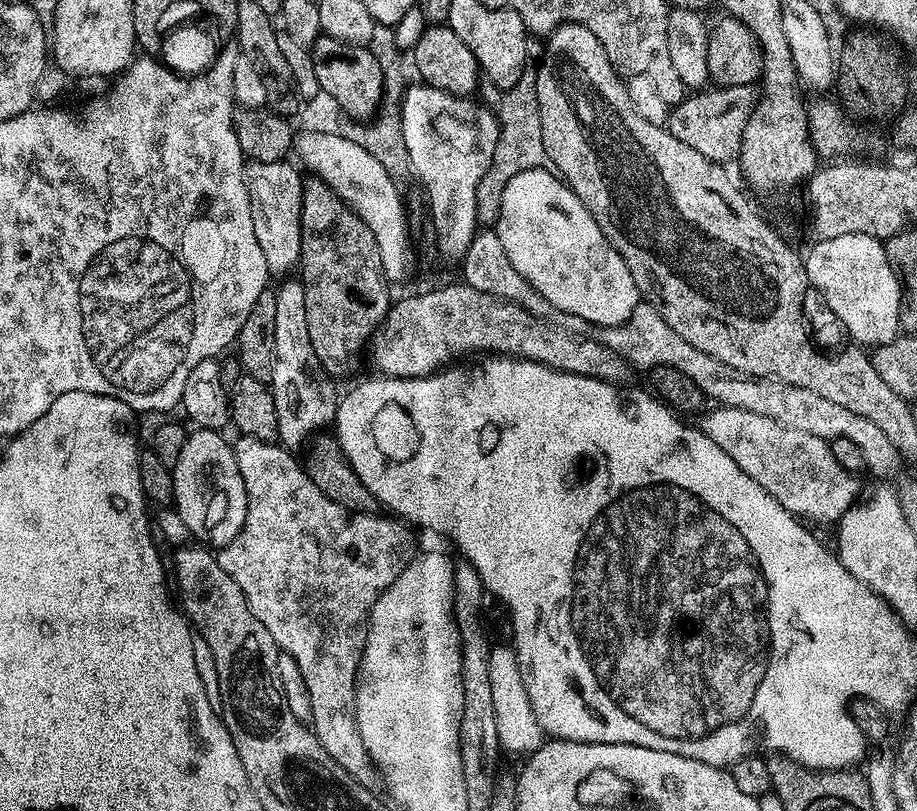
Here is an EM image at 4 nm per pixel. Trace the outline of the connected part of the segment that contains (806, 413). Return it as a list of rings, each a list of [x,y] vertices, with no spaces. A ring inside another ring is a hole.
[[[641,302],[630,314],[625,324],[613,328],[596,328],[594,339],[605,348],[614,350],[633,369],[651,370],[658,366],[674,366],[674,370],[682,370],[686,378],[691,378],[694,386],[702,390],[709,401],[725,408],[741,408],[754,414],[762,414],[766,418],[774,418],[774,422],[782,422],[782,426],[794,426],[794,430],[806,430],[806,434],[814,434],[829,442],[838,437],[850,438],[858,450],[864,455],[865,465],[870,469],[880,468],[892,459],[897,459],[895,446],[870,422],[870,418],[862,418],[862,414],[854,414],[854,410],[846,410],[846,406],[838,406],[838,402],[830,402],[830,398],[822,398],[814,390],[799,388],[793,384],[783,384],[775,378],[763,376],[745,376],[743,372],[718,362],[718,358],[710,358],[710,354],[702,354],[686,338],[674,334],[670,326],[658,314],[653,304]]]

